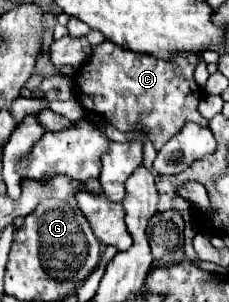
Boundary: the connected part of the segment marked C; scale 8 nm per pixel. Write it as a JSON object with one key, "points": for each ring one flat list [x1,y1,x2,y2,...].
{"points":[[105,41,95,47,93,57,89,63,85,63,77,75,75,75,75,95,83,109,93,111,101,115,107,123,111,123,119,131,129,131,135,123,143,123,149,129,149,139,159,151,173,135,181,131,181,127,187,121,207,125,207,121,199,115,197,105,201,101,201,89,193,79,193,71,197,65,197,57,189,53,175,53,169,59,159,59,149,53,135,53,131,49,125,49,121,45,115,45,113,41]]}

